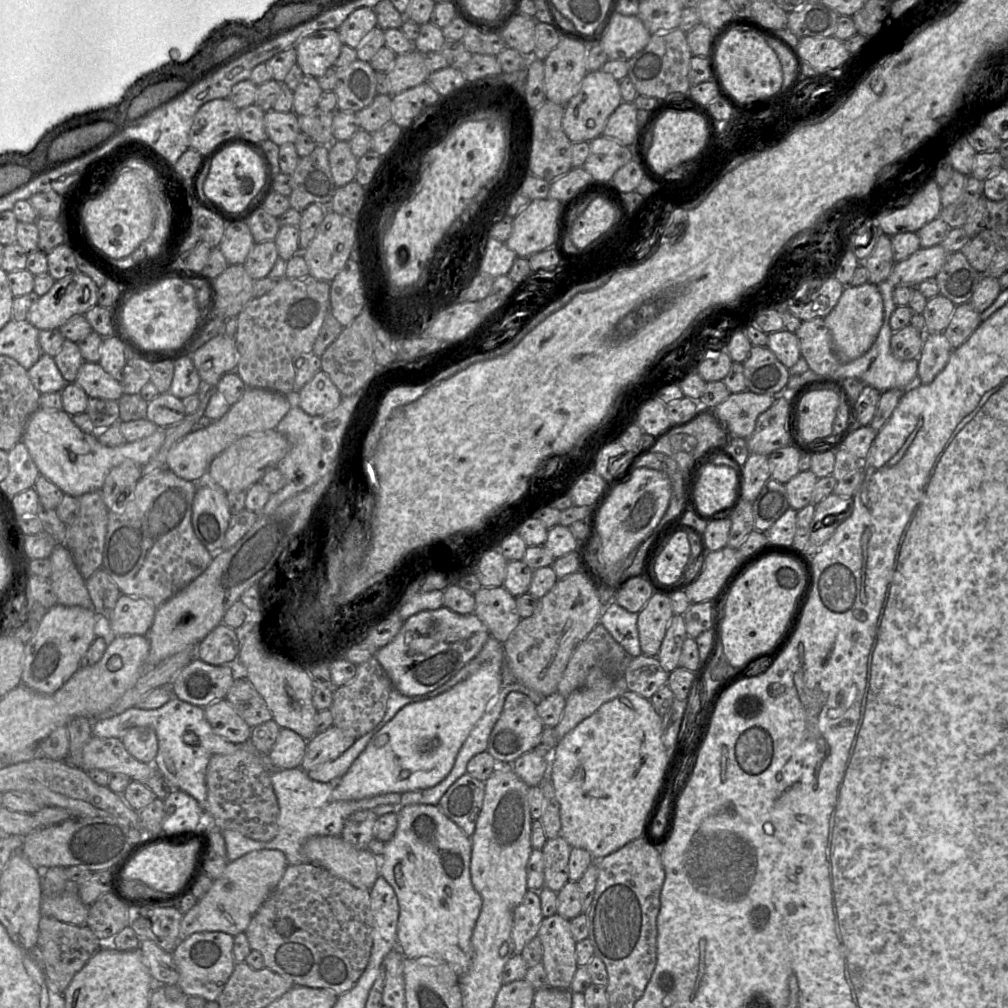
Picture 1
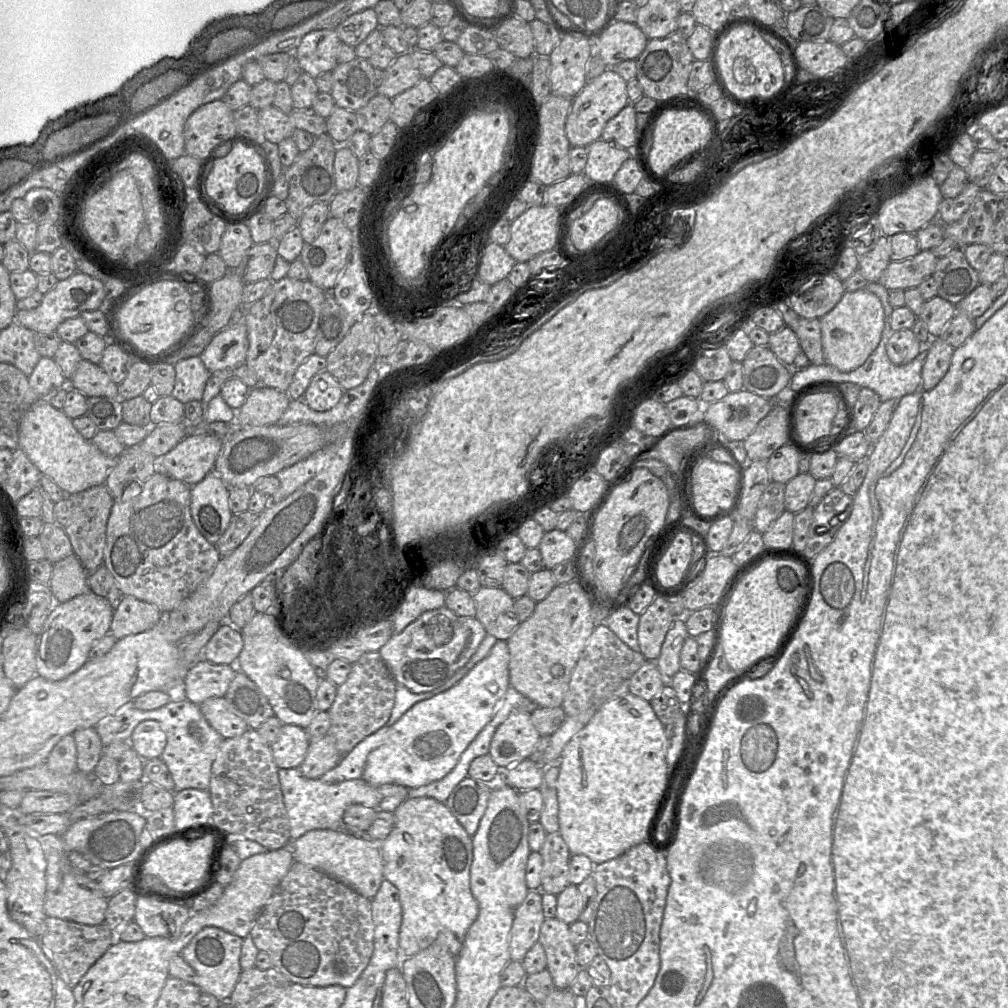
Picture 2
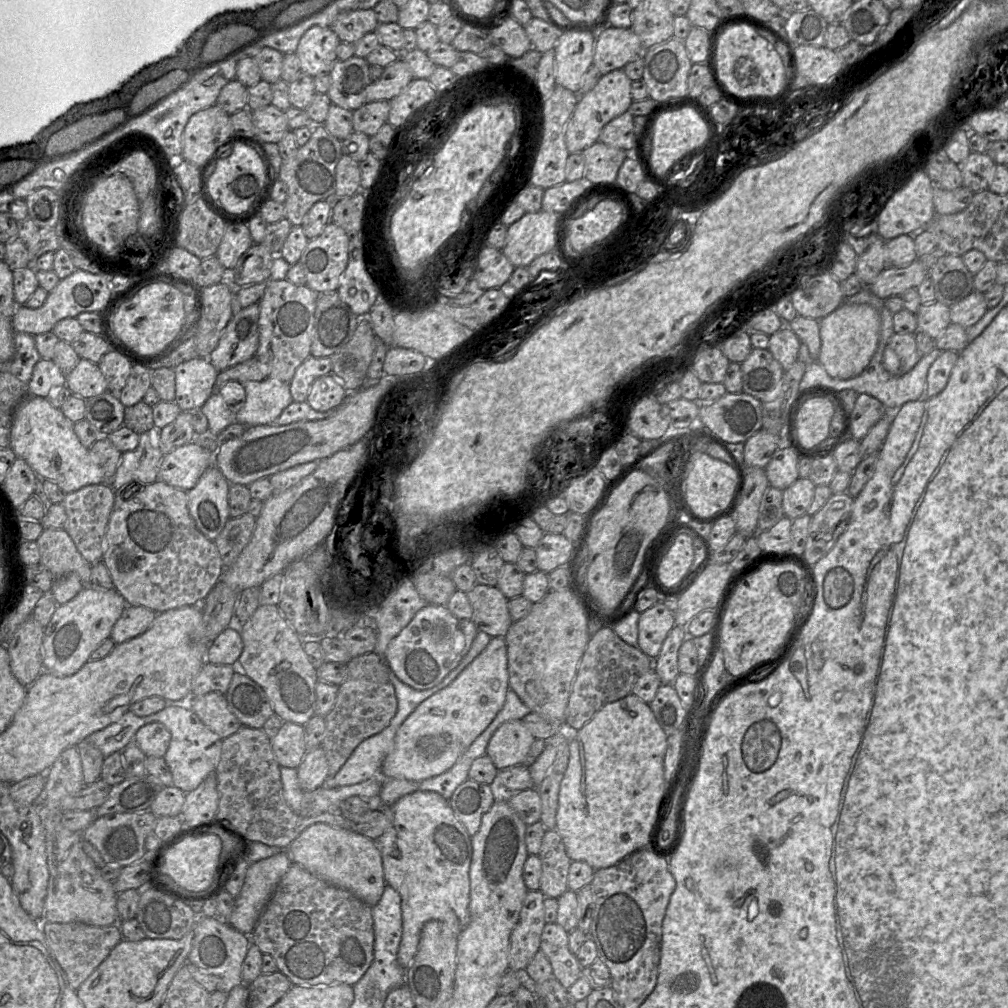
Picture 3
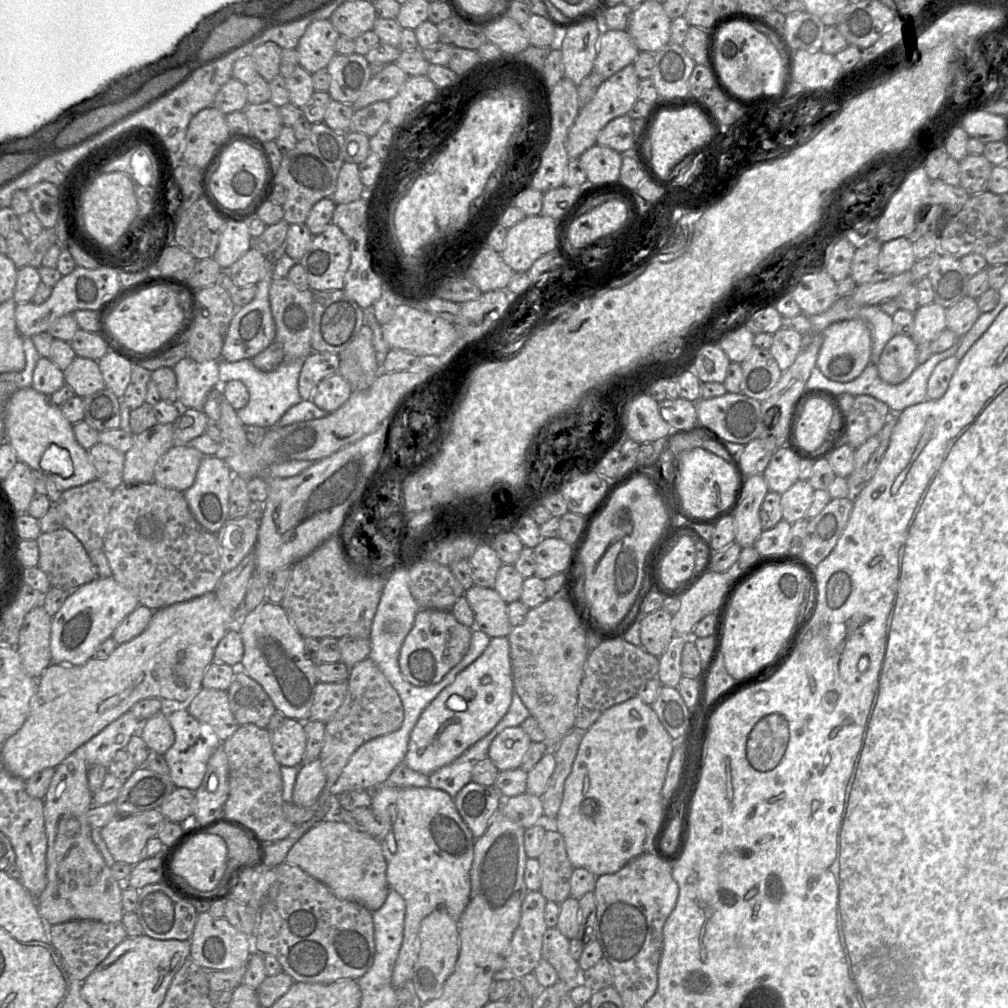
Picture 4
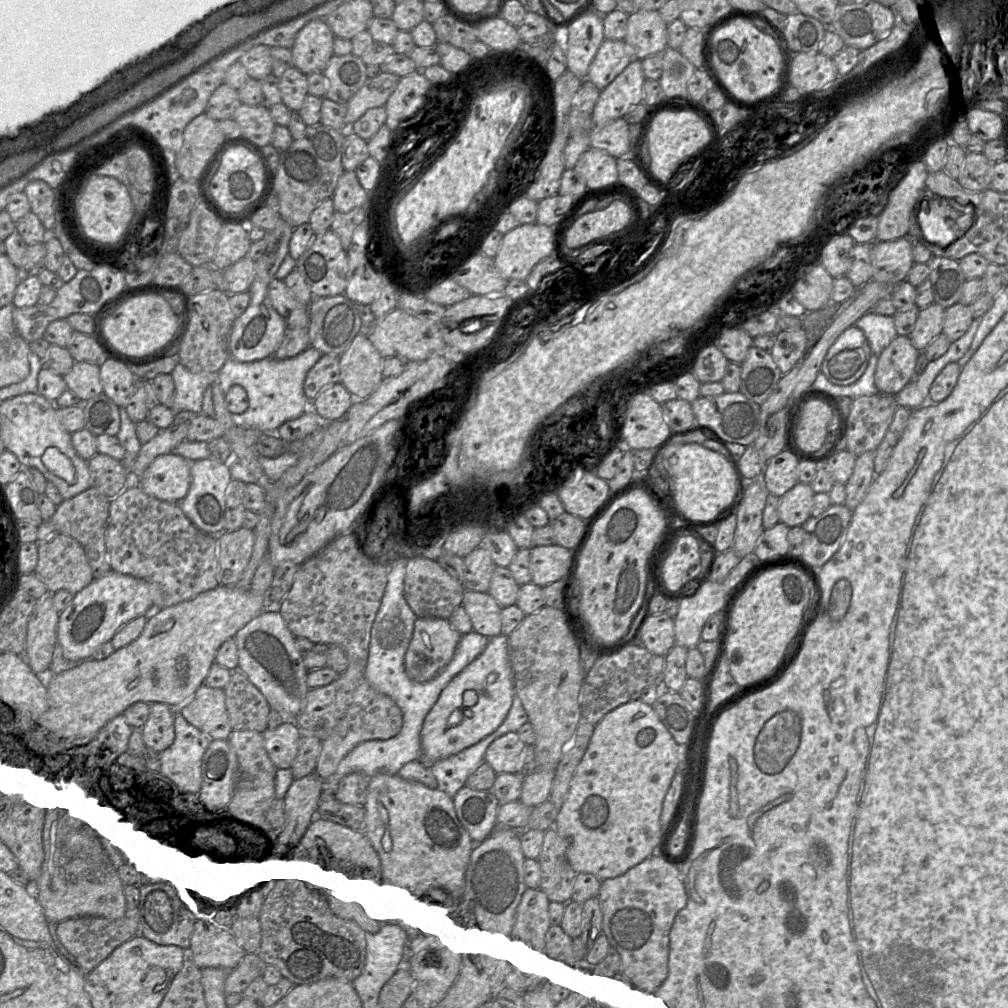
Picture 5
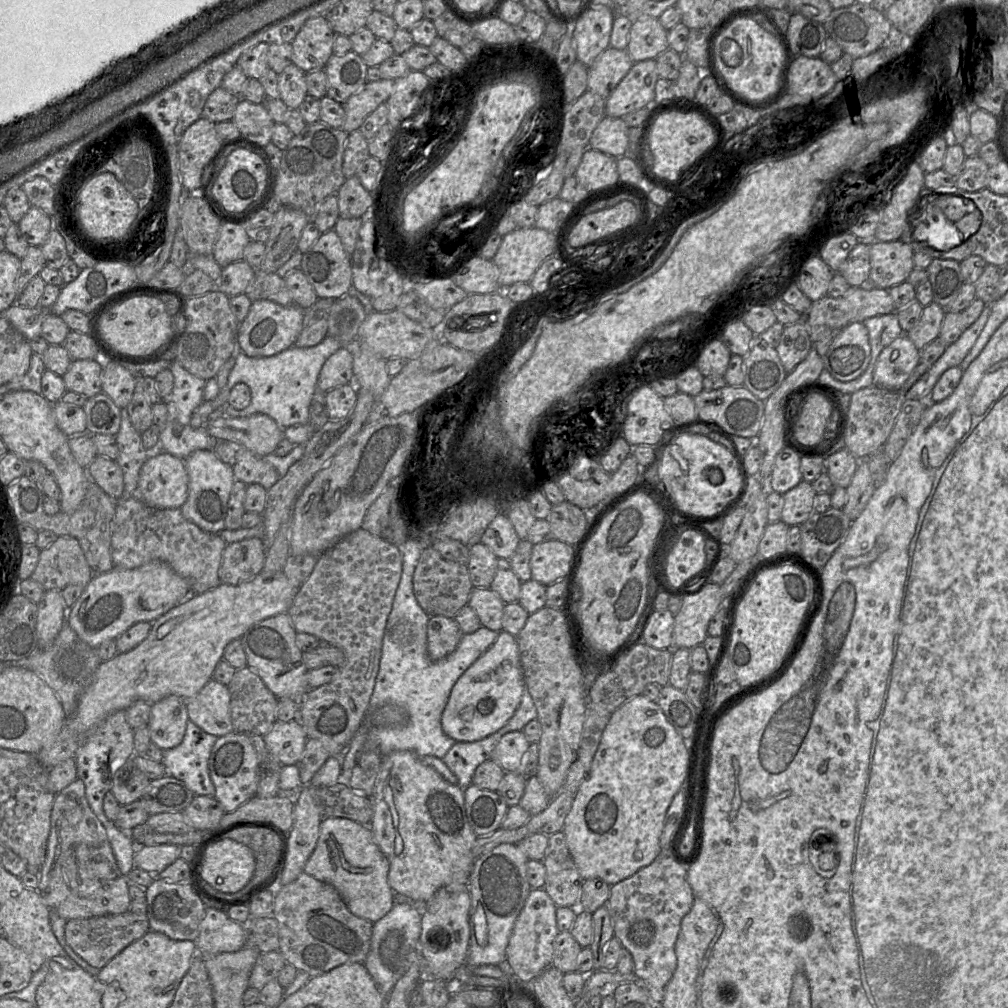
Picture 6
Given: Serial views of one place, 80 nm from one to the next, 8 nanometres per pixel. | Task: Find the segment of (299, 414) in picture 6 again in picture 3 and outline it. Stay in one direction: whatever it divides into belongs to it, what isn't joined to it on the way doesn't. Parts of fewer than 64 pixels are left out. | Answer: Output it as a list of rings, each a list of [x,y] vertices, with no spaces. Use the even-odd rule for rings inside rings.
[[[266,378],[262,381],[241,382],[246,402],[235,413],[236,421],[246,426],[273,424],[294,400],[289,382]]]

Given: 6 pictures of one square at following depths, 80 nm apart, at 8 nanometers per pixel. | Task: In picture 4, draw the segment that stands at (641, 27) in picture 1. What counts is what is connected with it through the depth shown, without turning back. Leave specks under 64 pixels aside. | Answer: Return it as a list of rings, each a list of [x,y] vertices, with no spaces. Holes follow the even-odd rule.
[[[603,28],[593,71],[607,79],[625,66],[633,64],[639,52],[628,30]]]

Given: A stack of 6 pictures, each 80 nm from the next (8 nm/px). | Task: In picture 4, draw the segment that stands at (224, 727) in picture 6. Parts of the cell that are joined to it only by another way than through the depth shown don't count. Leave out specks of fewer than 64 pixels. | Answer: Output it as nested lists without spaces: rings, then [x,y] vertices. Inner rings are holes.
[[[202,687],[185,705],[188,712],[225,741],[240,726],[233,716],[227,691]]]

